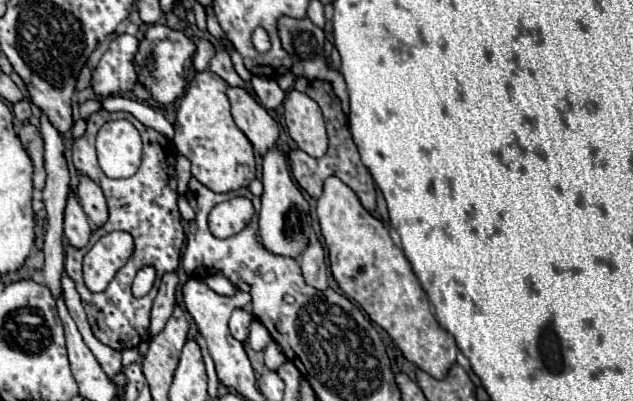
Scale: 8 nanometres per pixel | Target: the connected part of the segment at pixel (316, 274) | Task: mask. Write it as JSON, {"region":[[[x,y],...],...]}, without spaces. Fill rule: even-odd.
{"region":[[[314,239],[312,245],[308,245],[308,249],[304,251],[304,255],[300,259],[300,267],[302,267],[304,279],[306,279],[306,283],[310,287],[314,287],[318,291],[326,291],[328,289],[324,251],[322,251],[318,239]]]}

